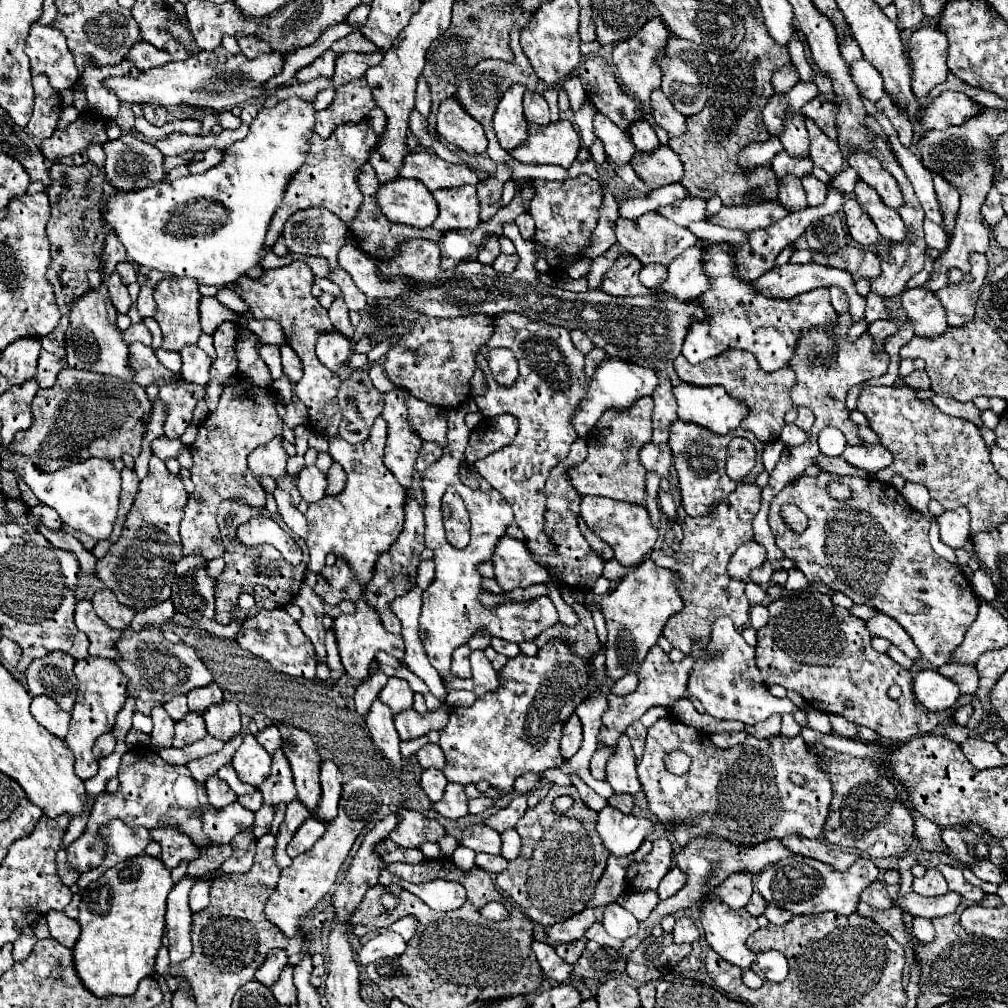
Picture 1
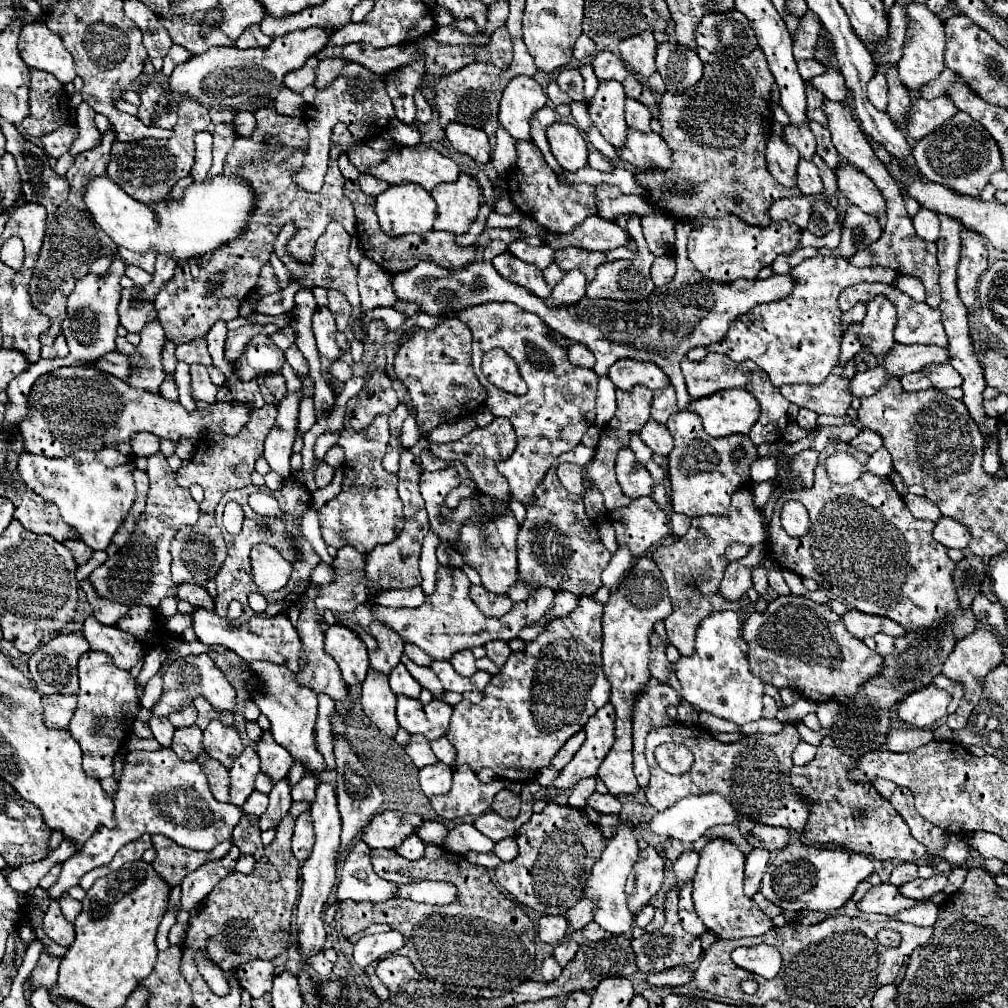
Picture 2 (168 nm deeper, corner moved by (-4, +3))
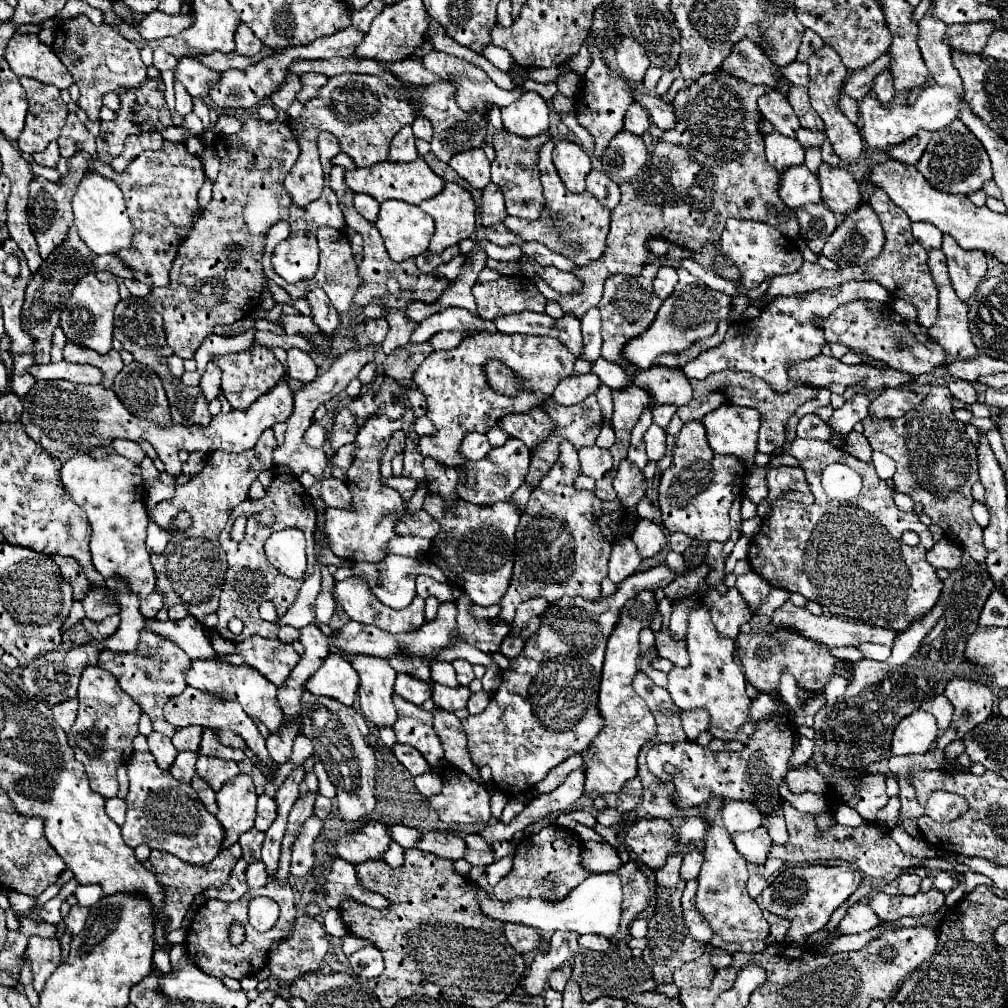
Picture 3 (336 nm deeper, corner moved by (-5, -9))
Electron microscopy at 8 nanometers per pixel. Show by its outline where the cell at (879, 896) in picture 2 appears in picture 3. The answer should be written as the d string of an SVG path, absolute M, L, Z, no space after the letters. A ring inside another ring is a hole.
M860 902L848 910L848 914L840 920L838 928L842 934L858 934L858 932L870 930L878 924L880 924L880 918L876 918L876 912L872 912L866 906L866 902Z

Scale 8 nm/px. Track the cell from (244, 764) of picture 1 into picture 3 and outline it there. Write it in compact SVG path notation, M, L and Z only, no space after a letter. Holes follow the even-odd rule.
M238 774L232 782L226 782L222 790L216 794L218 814L216 818L222 822L226 830L224 848L238 842L238 838L254 826L256 818L256 788L248 774Z

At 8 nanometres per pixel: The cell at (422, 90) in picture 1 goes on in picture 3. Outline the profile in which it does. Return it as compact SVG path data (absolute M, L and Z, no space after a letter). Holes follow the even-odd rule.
M418 116L418 118L414 120L412 128L414 128L414 136L416 136L416 138L422 138L422 140L426 140L426 142L432 140L432 124L430 124L430 120L426 120L424 116Z

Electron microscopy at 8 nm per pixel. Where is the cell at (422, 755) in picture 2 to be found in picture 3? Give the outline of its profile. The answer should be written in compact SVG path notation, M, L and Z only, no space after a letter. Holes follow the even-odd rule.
M394 744L394 746L392 746L392 752L394 752L396 758L408 768L408 772L410 772L412 776L420 776L420 774L432 770L432 768L428 766L428 762L424 762L424 756L422 756L416 748L412 748L412 746Z

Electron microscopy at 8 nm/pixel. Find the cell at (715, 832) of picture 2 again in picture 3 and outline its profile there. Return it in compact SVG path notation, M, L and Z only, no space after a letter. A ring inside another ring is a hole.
M642 818L626 832L626 844L642 864L656 870L666 862L666 856L678 846L670 830L672 826L668 820Z

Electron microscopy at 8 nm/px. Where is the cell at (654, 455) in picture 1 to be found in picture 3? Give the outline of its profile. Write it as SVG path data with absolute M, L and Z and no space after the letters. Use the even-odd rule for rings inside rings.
M650 424L650 428L644 434L644 444L646 444L646 454L650 460L660 460L666 456L666 432L656 426Z

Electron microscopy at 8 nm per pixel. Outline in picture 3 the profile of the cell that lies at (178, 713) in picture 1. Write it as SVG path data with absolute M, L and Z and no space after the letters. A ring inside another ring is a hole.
M202 726L180 728L180 730L172 736L172 744L176 746L176 750L194 750L194 752L198 752L200 736L202 736Z

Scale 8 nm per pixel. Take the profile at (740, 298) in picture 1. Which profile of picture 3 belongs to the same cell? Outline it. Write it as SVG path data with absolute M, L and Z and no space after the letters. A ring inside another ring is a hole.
M844 282L840 286L828 288L828 290L812 290L806 294L794 294L788 298L774 298L758 318L746 320L746 322L731 323L724 342L712 350L706 350L700 354L700 358L694 358L688 362L688 366L682 368L682 372L688 378L706 378L714 372L722 370L734 370L734 372L752 372L754 376L766 380L770 388L776 394L786 394L788 390L804 384L792 382L788 378L788 362L804 362L808 358L814 358L822 354L822 348L826 346L824 342L824 330L816 326L820 318L828 318L832 310L838 306L852 302L852 300L878 300L878 302L888 302L890 292L884 290L884 286L878 286L876 282ZM738 330L748 330L748 332L738 332Z

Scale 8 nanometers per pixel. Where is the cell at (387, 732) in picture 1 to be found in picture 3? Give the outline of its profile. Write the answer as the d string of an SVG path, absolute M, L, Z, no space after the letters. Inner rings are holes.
M354 656L352 666L360 674L360 708L362 714L378 728L392 726L396 722L396 710L392 704L392 686L396 680L394 668L386 658Z

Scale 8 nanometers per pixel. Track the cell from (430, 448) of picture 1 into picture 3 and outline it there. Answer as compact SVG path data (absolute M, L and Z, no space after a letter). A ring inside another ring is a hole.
M466 434L460 444L460 452L466 460L480 460L484 458L484 454L488 454L488 450L490 444L484 434Z

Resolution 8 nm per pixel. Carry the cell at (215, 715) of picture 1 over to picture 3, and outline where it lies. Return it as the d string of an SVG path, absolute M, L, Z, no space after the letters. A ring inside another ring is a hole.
M198 758L196 762L196 772L202 776L216 792L238 774L238 764L236 762L224 762L222 758Z

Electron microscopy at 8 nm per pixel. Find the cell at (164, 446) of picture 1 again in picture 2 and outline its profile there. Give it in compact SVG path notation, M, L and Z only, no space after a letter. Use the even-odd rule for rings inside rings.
M139 432L129 440L131 448L133 448L133 456L151 456L155 452L159 452L159 438L155 438L155 434L147 434L147 432Z

